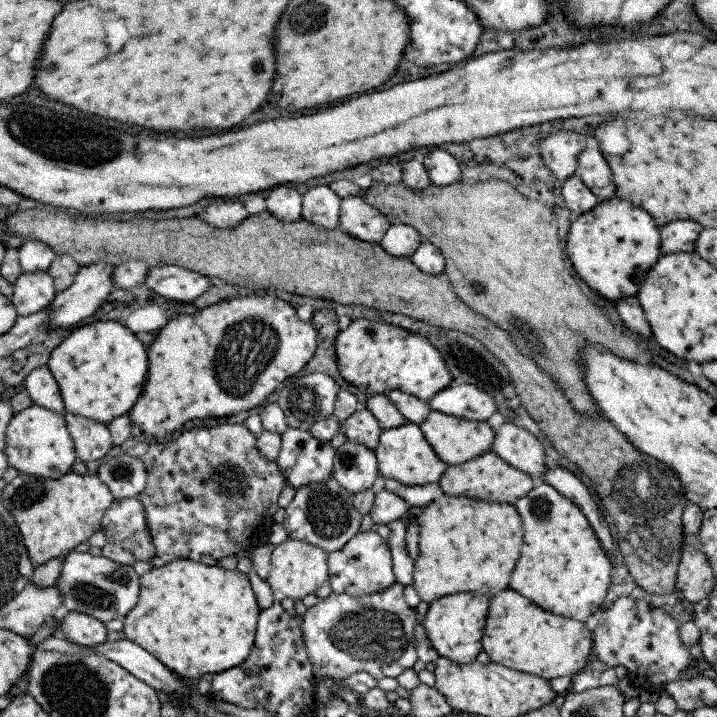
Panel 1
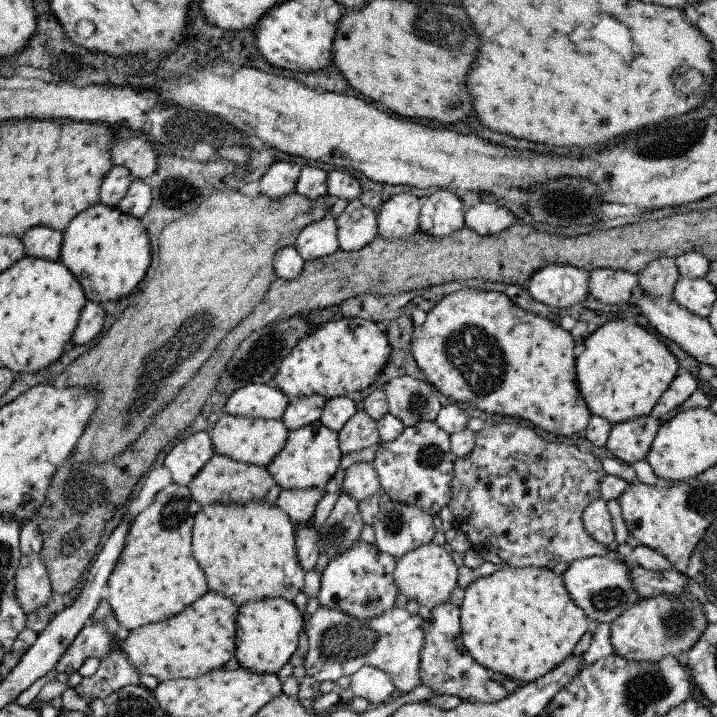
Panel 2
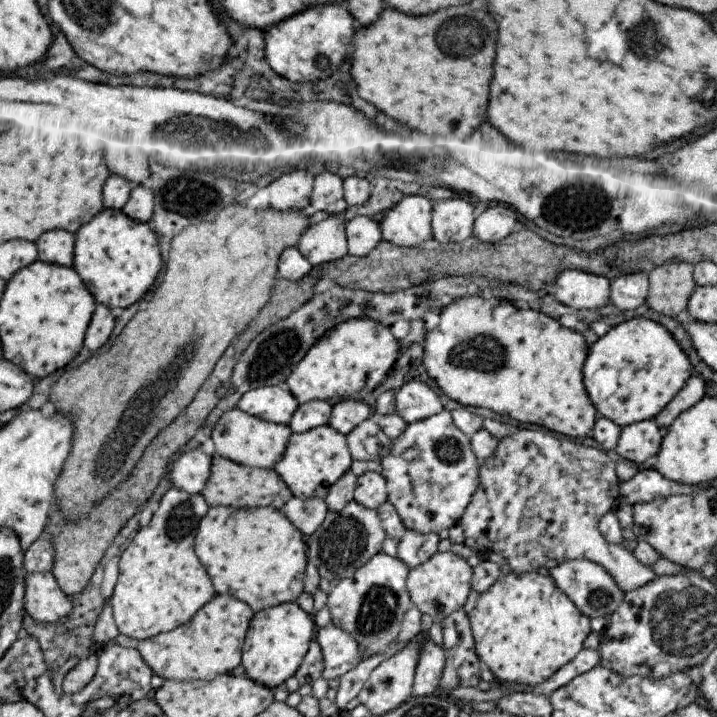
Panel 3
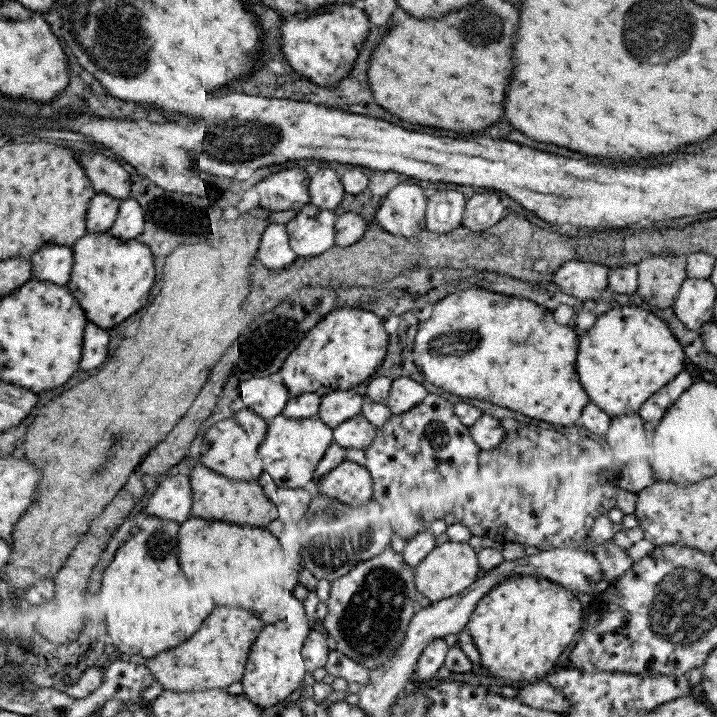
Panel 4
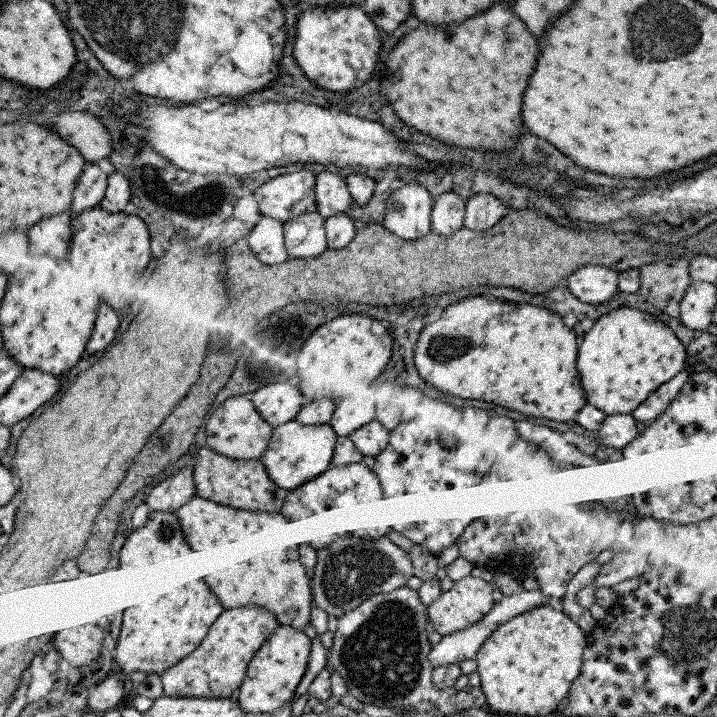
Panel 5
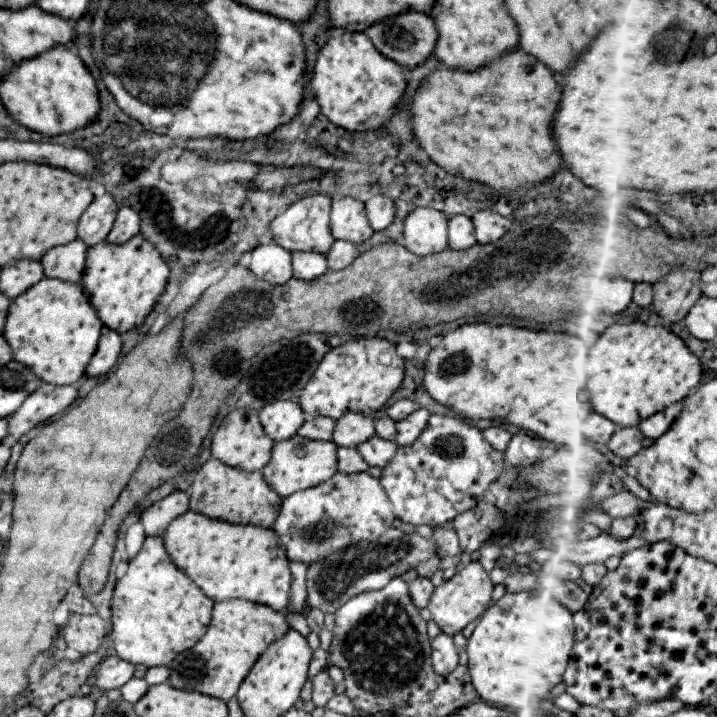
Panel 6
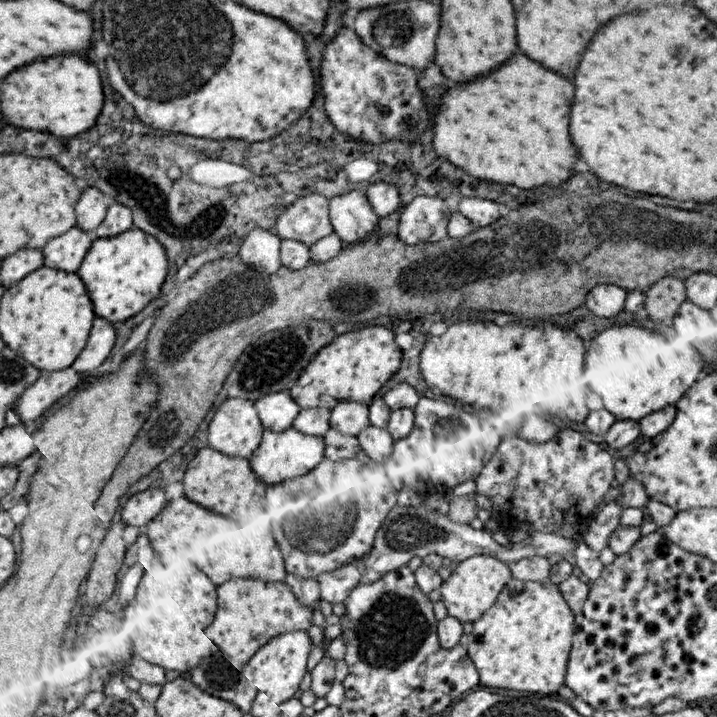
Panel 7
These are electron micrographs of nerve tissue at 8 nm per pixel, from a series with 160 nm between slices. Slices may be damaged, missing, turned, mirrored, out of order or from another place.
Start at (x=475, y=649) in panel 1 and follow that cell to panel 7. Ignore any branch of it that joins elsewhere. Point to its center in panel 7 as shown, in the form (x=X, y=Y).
(x=273, y=676)

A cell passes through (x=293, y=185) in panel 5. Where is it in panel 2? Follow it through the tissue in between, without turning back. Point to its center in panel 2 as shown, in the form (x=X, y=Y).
(x=280, y=180)

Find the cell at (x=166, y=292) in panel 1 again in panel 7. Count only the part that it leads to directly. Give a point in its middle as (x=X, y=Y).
(x=605, y=300)

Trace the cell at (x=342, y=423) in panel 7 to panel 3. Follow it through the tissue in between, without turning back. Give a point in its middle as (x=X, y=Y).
(x=346, y=415)

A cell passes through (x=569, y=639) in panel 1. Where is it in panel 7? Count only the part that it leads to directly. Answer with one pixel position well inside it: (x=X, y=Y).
(x=249, y=612)

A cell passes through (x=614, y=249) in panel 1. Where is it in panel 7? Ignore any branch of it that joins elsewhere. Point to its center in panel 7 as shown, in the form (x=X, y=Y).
(x=123, y=275)

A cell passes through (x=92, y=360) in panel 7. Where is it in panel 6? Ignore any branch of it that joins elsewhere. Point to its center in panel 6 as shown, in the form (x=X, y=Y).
(x=110, y=344)

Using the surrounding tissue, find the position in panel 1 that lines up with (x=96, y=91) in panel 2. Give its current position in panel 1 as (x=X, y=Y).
(x=620, y=91)

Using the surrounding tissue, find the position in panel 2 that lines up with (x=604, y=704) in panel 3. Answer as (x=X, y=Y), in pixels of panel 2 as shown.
(x=598, y=703)

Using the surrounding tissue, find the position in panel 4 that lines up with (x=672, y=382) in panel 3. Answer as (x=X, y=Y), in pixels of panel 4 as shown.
(x=659, y=369)

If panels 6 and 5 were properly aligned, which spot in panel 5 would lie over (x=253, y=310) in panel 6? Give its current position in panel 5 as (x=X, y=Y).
(x=246, y=289)

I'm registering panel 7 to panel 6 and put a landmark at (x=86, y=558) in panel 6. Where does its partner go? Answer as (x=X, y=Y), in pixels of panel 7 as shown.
(x=90, y=564)

